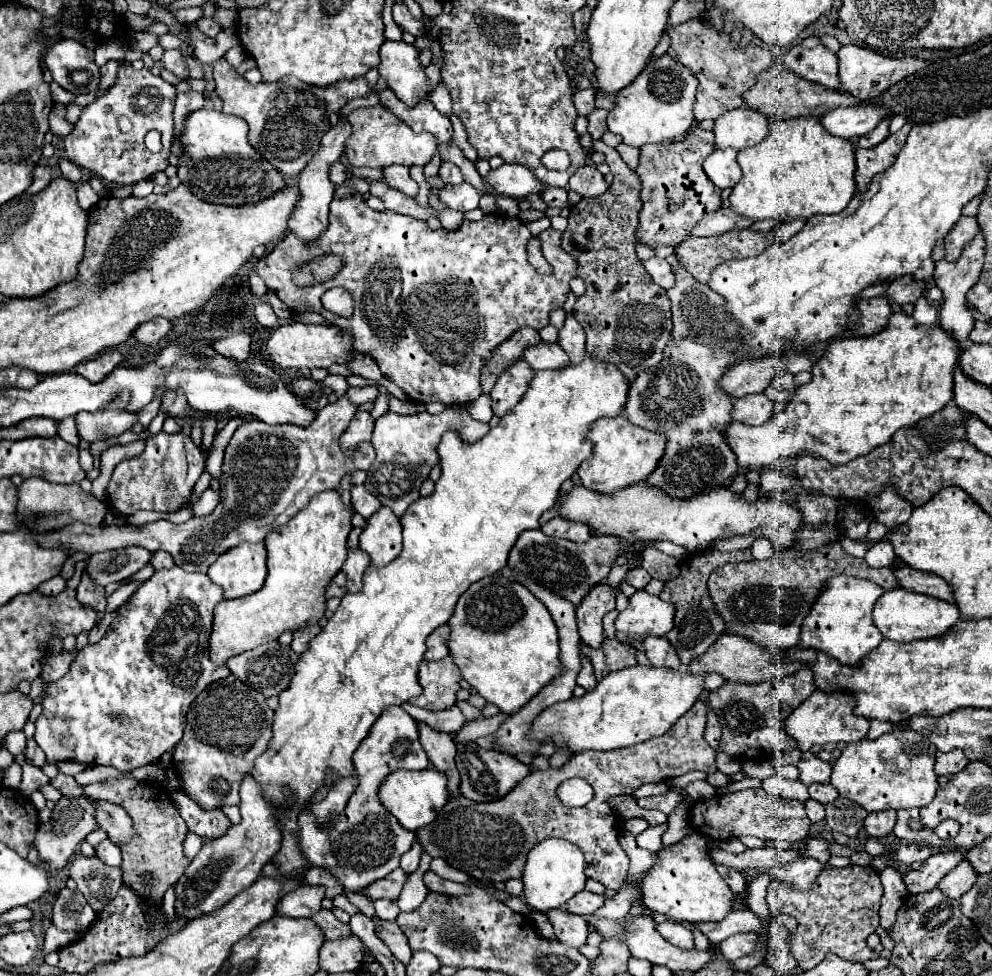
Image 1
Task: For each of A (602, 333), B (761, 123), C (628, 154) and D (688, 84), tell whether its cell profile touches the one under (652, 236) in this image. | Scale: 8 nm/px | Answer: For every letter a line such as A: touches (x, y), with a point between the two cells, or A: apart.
A: touches (640, 208)
B: touches (714, 138)
C: touches (639, 159)
D: touches (649, 143)

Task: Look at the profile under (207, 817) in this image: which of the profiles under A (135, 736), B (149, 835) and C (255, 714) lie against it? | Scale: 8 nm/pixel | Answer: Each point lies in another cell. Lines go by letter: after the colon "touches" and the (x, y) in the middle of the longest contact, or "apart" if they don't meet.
A: apart
B: touches (179, 813)
C: touches (199, 805)

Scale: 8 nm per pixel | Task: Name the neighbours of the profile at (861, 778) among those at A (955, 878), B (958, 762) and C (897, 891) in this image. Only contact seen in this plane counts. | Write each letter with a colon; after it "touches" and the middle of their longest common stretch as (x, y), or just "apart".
A: apart
B: touches (934, 765)
C: apart

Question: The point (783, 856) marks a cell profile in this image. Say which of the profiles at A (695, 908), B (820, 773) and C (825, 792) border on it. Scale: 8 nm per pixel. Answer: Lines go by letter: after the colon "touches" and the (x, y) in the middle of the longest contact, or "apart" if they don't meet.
A: touches (709, 858)
B: apart
C: apart

